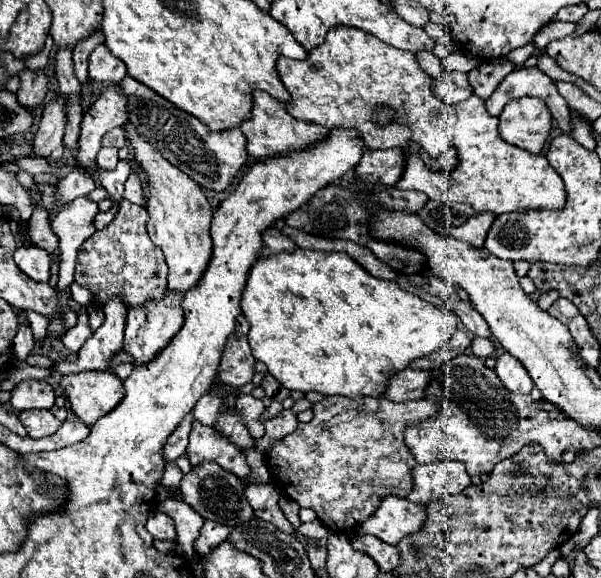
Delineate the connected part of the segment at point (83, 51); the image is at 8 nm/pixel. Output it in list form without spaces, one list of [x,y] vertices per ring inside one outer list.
[[[96,29],[92,35],[88,35],[86,39],[82,39],[76,47],[74,47],[74,73],[78,77],[80,83],[86,83],[88,81],[88,57],[90,53],[100,45],[104,43],[106,37],[102,33],[102,29]]]

